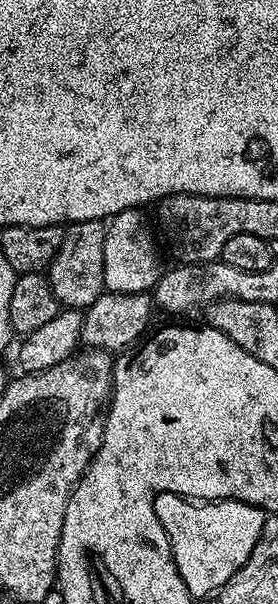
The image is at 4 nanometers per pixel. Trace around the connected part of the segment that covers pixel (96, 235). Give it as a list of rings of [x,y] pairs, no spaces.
[[[98,219],[69,223],[64,227],[62,245],[46,268],[46,278],[61,308],[86,309],[99,295],[105,294],[103,270],[105,268],[105,224]]]

